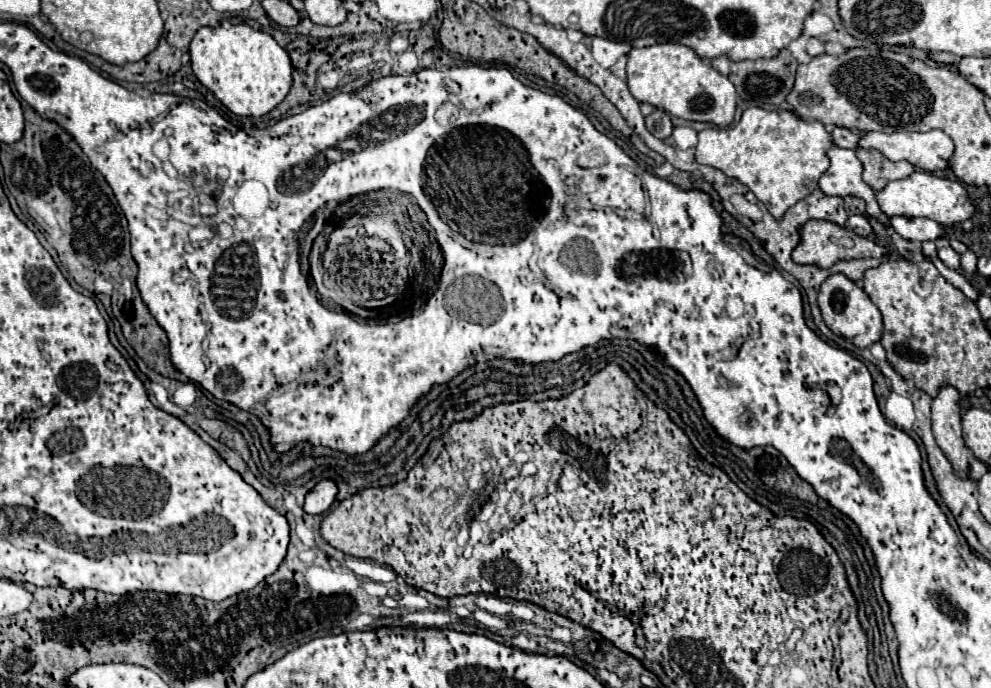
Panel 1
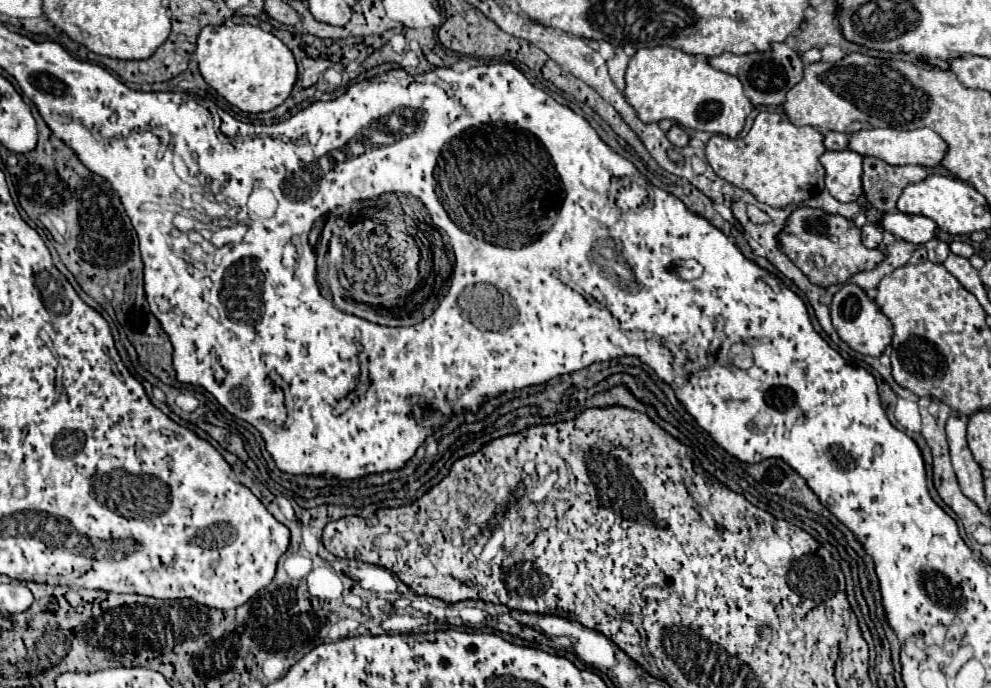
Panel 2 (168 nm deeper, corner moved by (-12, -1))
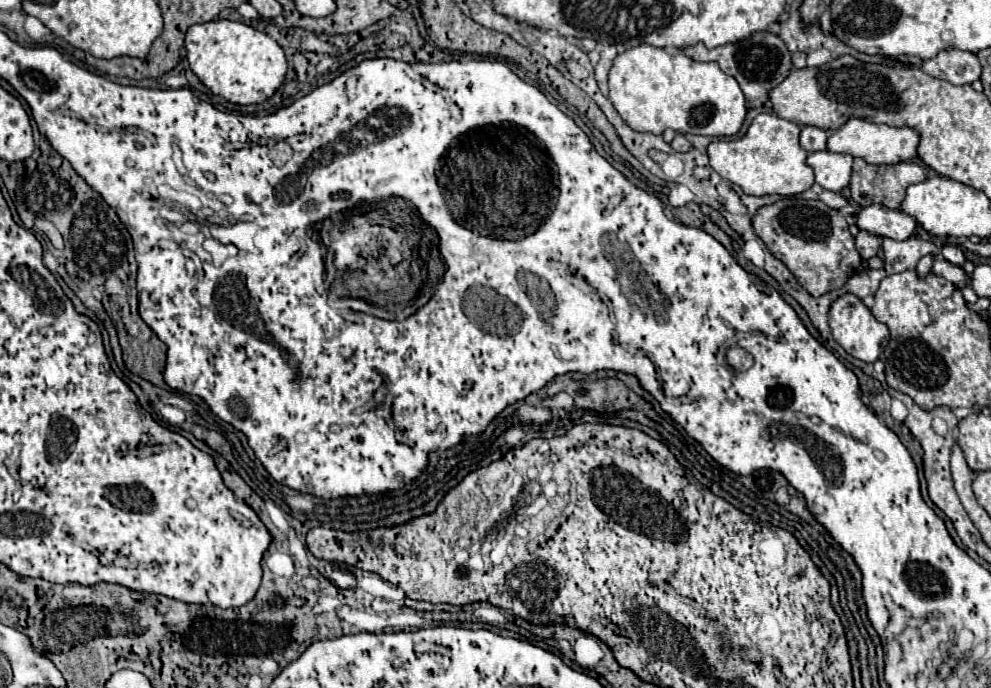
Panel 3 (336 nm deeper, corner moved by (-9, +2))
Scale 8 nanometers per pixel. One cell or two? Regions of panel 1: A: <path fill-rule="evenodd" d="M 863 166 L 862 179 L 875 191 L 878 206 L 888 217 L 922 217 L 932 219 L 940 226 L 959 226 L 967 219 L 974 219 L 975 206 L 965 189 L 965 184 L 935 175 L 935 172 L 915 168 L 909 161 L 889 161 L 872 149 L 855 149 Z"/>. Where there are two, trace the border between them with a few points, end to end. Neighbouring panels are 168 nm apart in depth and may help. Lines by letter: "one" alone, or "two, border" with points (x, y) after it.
A: two, border (915, 168), (909, 175), (904, 178), (891, 180), (875, 192)

